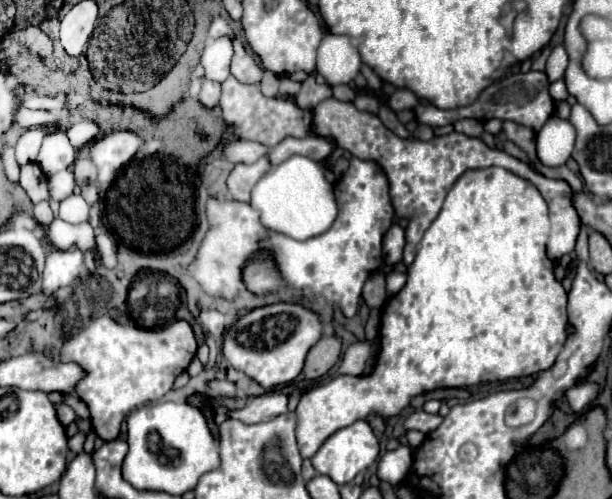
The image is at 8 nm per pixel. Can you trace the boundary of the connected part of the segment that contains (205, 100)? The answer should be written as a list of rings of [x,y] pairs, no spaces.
[[[203,80],[199,102],[207,108],[215,108],[219,104],[219,96],[221,96],[221,84],[213,80]]]

